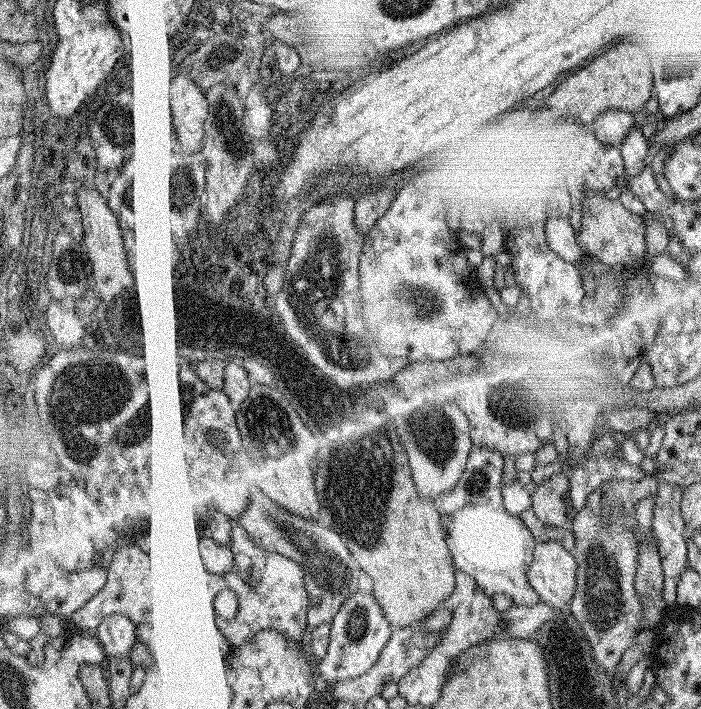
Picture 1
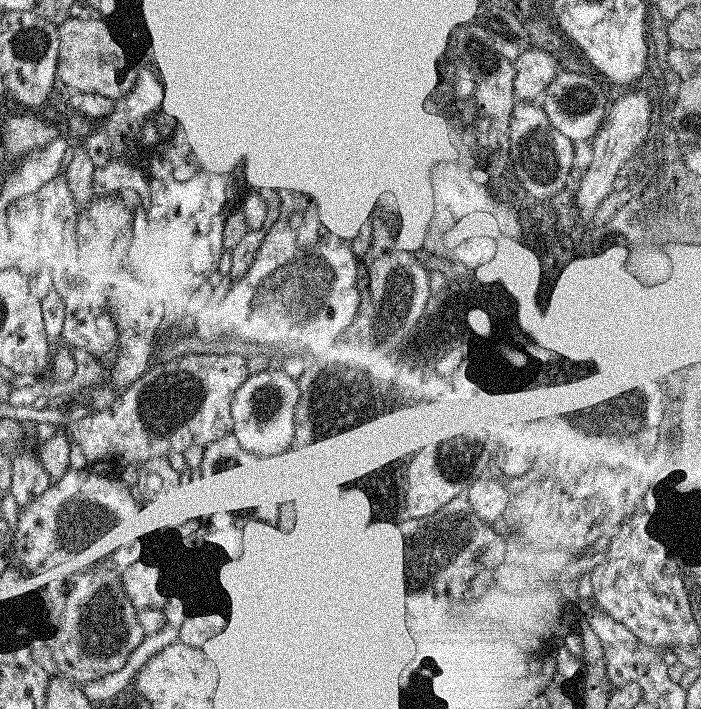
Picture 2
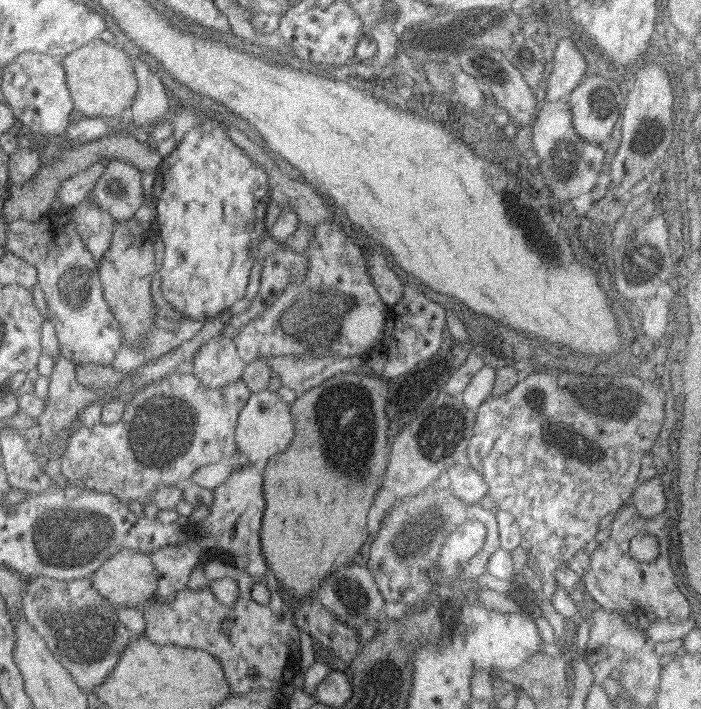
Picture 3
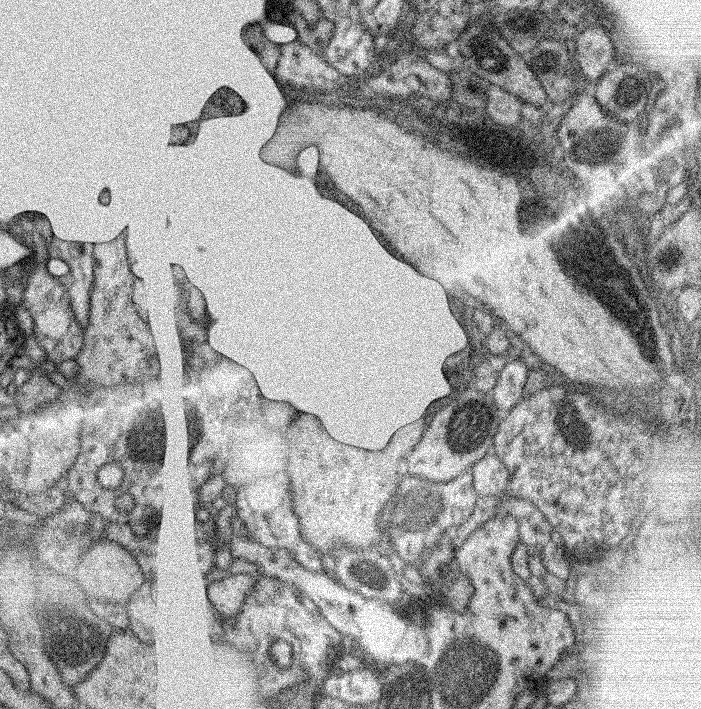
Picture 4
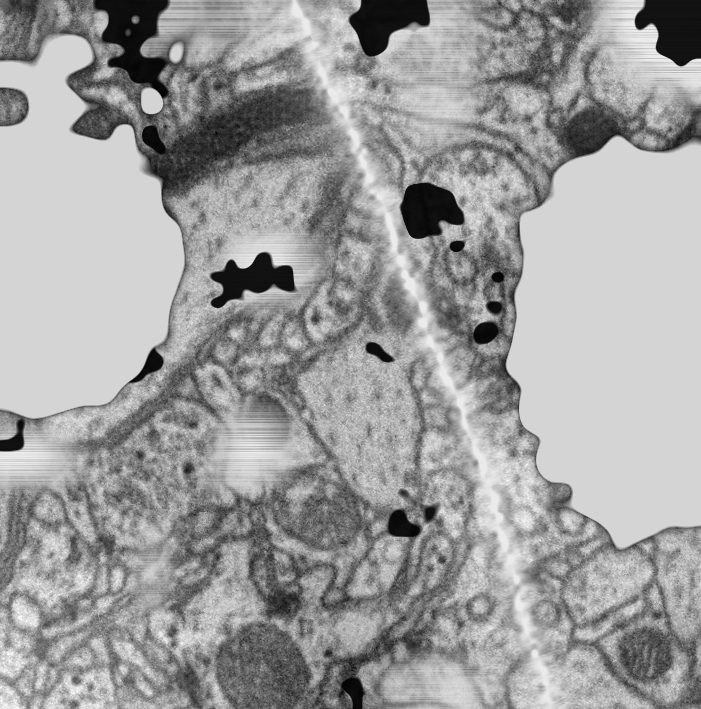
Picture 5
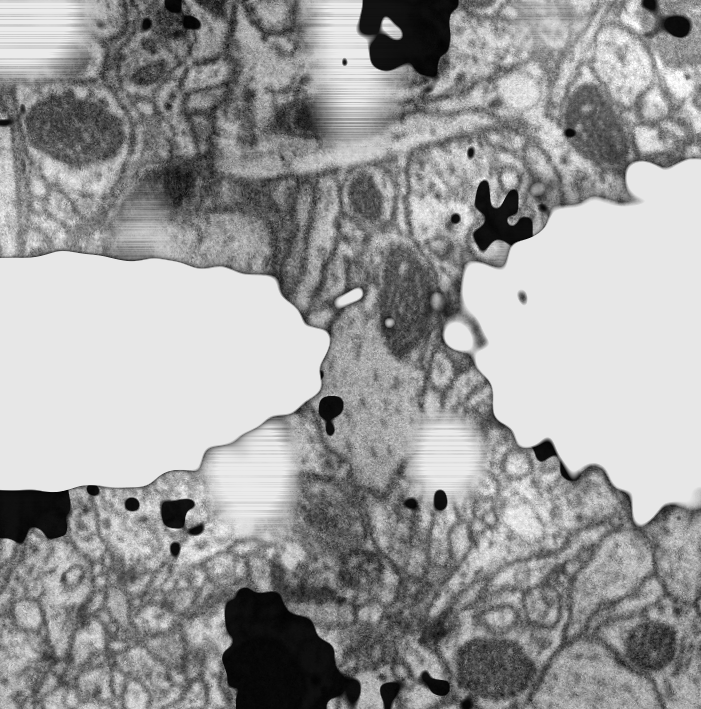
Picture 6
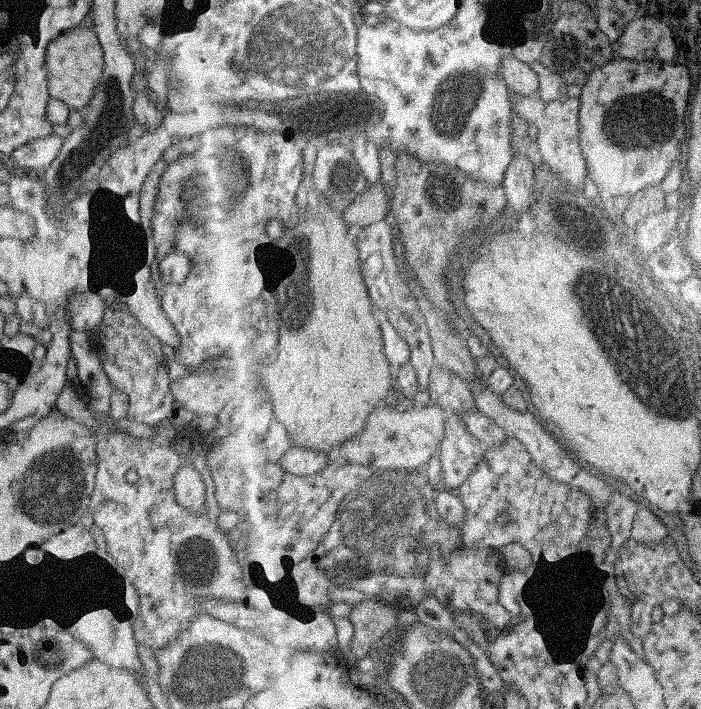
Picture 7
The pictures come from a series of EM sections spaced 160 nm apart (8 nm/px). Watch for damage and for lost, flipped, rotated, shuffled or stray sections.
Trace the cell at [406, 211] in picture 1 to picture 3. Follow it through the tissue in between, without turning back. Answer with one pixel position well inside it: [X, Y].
[336, 310]

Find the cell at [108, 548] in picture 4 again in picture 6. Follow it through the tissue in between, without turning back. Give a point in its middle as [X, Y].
[620, 563]

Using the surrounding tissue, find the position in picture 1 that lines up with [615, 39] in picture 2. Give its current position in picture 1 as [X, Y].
[71, 45]

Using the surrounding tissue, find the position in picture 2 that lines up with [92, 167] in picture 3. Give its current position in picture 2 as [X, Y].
[77, 143]

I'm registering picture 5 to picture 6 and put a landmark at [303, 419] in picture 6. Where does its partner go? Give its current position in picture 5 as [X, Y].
[300, 410]

